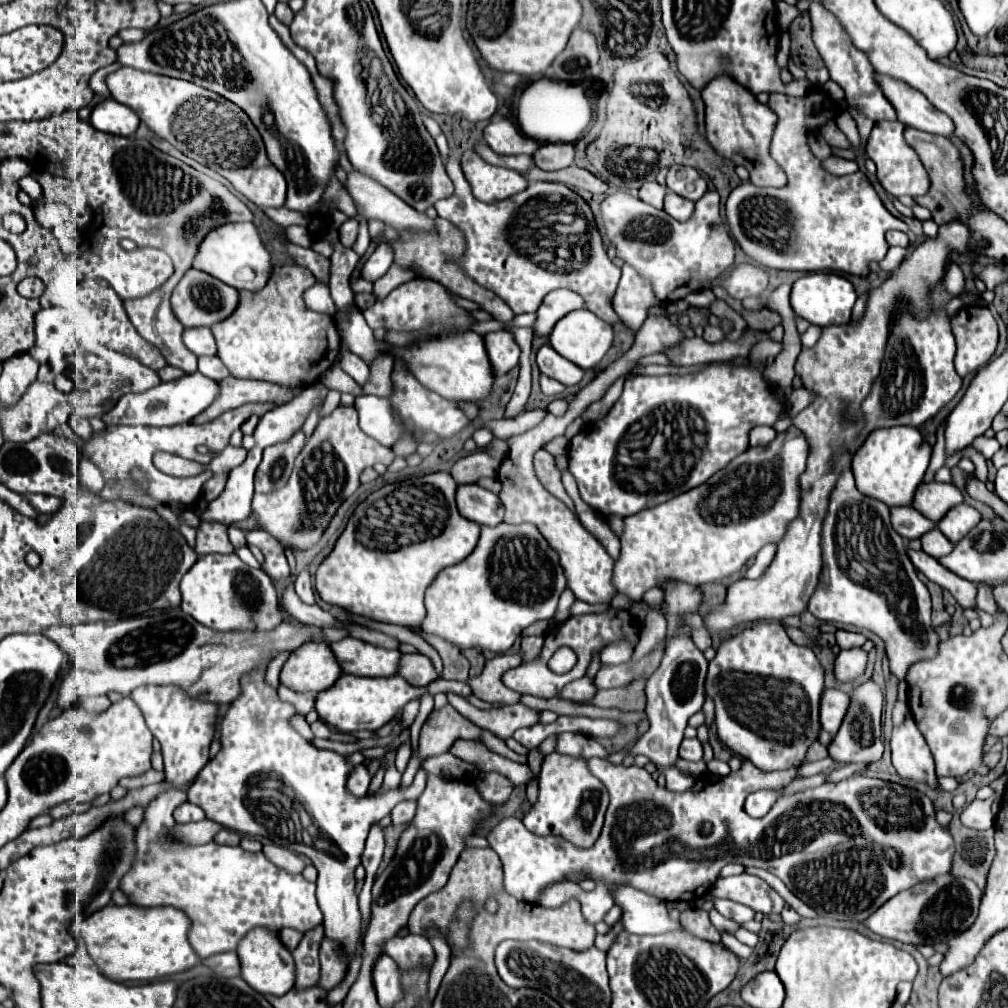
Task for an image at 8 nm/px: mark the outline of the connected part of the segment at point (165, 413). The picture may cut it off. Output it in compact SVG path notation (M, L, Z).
M199 372L185 374L173 382L161 382L159 386L143 392L143 394L125 394L121 400L103 416L107 426L111 424L145 424L145 426L173 426L191 422L197 414L207 410L211 402L219 396L219 384Z

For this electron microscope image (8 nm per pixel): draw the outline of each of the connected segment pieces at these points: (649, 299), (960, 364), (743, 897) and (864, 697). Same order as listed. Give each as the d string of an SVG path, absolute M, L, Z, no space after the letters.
M623 266L623 276L619 280L619 288L613 296L613 310L617 316L631 328L639 330L647 318L647 308L659 304L661 300L653 294L651 284L641 278L631 266Z
M975 304L971 306L972 313L964 307L952 322L956 340L954 367L961 376L983 368L997 348L997 322L993 320L993 314L988 307Z
M747 872L739 876L719 878L709 892L717 898L729 898L733 902L745 904L764 915L780 914L785 905L783 898L765 880Z
M869 680L859 686L851 696L851 706L847 718L843 720L839 732L829 744L829 756L837 762L863 762L871 764L883 756L883 738L881 738L881 712L883 712L883 692L879 686Z

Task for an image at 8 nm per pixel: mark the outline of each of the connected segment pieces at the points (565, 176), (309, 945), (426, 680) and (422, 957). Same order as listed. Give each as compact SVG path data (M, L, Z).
M569 166L569 168L557 170L557 172L545 172L545 170L539 170L539 168L535 168L535 170L531 168L527 172L527 178L529 180L561 182L561 184L567 184L567 188L571 188L571 190L589 190L589 192L595 192L595 194L607 192L607 184L603 180L599 180L597 176L593 176L591 172L587 172L579 166Z
M315 928L303 936L299 946L293 952L295 968L297 968L297 980L295 988L311 988L319 984L321 978L321 966L319 966L319 944L323 938L323 928Z
M403 654L399 662L399 676L411 686L427 686L437 680L437 670L425 654Z
M407 932L405 936L395 936L383 944L385 954L389 954L401 968L417 966L421 962L431 964L435 960L435 952L425 936L413 936Z

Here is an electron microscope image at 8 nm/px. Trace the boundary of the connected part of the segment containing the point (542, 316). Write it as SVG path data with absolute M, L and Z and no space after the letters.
M567 288L549 292L537 310L535 332L541 336L547 336L563 316L567 316L569 312L579 310L579 308L585 308L585 302L577 292L567 290Z

